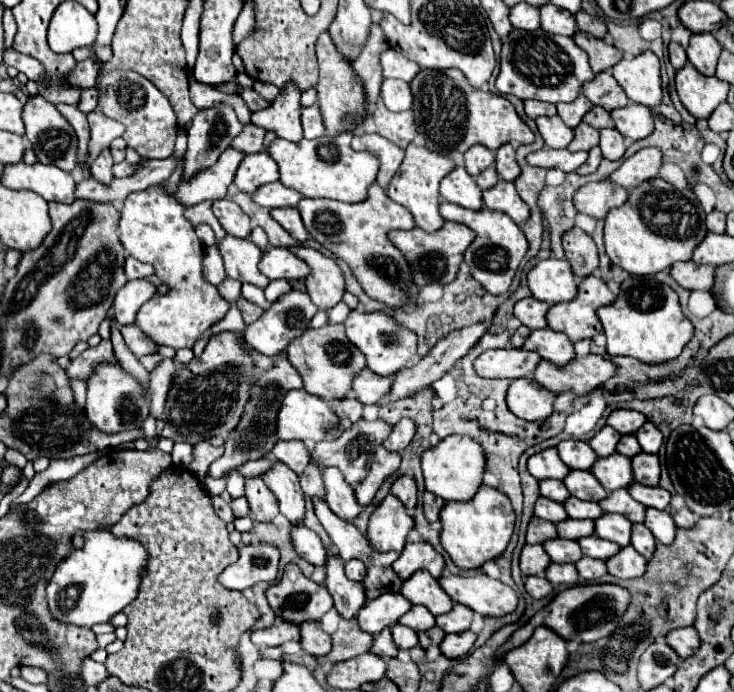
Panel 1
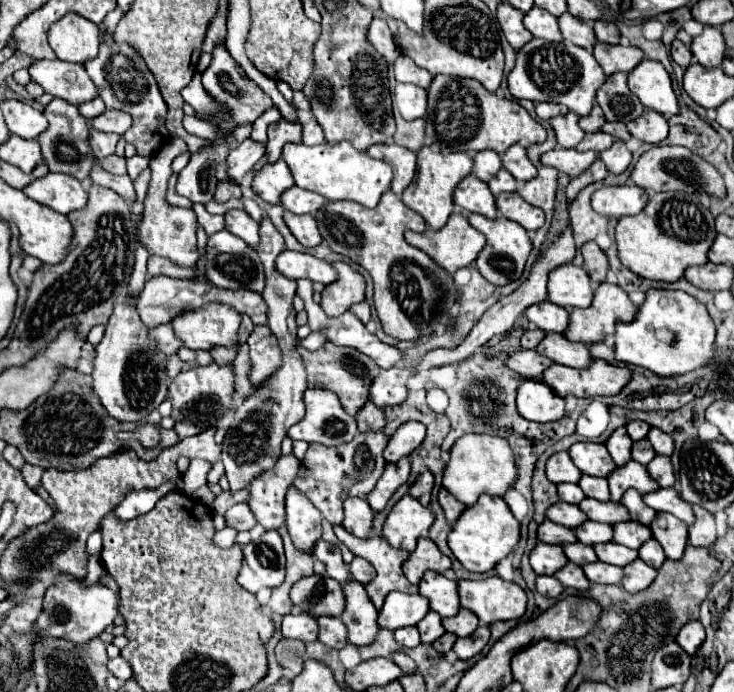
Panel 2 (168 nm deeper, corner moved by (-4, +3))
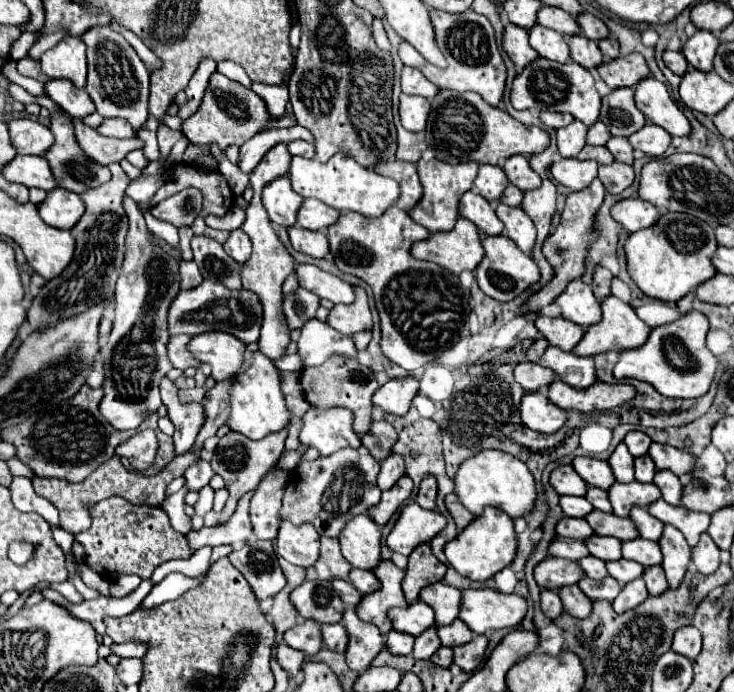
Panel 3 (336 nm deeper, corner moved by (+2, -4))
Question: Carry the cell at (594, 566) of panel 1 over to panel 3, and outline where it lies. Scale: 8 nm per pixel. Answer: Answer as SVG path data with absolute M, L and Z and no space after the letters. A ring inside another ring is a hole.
M584 575L578 581L578 587L586 593L586 597L590 597L592 601L596 599L606 599L612 601L616 599L616 595L620 593L620 583L612 577L604 577L604 579L590 579L588 575Z

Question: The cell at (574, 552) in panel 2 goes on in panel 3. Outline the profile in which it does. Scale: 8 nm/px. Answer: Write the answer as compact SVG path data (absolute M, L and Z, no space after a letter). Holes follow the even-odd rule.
M592 555L584 557L578 561L578 565L582 567L582 571L592 577L592 579L604 579L608 573L606 573L606 567L604 567L604 561L602 559L596 559Z

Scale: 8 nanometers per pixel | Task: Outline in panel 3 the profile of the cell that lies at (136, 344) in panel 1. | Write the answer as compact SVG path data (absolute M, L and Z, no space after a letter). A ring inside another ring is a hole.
M174 335L174 337L170 337L170 341L166 345L168 357L176 369L198 367L198 361L192 359L192 355L188 355L188 349L186 349L188 339L190 339L190 335Z

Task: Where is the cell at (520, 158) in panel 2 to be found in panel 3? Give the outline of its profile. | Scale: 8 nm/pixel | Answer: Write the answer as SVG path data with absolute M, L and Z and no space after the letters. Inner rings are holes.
M512 155L504 163L504 173L512 185L516 185L520 191L536 189L540 187L542 179L530 169L528 159L524 155Z

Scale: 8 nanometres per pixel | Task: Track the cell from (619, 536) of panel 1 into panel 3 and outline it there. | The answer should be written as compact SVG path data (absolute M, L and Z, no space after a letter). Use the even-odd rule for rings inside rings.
M642 537L632 539L632 541L622 541L622 557L632 559L644 567L662 563L662 553L660 553L658 543L642 539Z

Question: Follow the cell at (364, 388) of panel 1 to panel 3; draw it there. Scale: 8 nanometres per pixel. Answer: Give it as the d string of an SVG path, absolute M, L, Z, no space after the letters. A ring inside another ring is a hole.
M410 375L398 377L398 379L390 379L388 383L384 383L372 395L372 403L376 407L382 407L384 413L404 415L416 393L418 393L418 381L414 377L410 377Z

